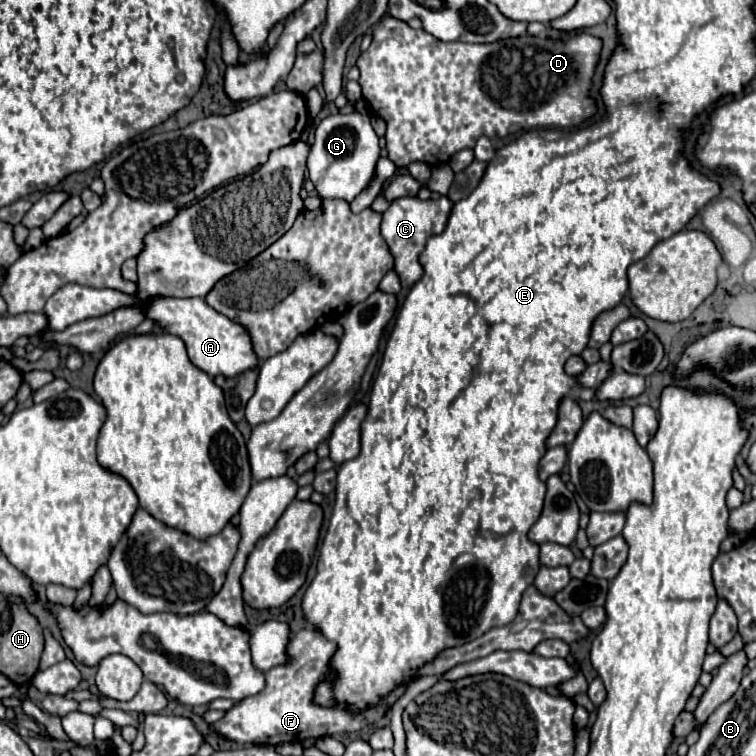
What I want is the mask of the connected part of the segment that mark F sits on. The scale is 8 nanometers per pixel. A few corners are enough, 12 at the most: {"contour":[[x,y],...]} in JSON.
{"contour":[[315,628],[287,644],[265,688],[211,724],[235,744],[355,732],[405,686],[359,716],[313,704],[335,644]]}

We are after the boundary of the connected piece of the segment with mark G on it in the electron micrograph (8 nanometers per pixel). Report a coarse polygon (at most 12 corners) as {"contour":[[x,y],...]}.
{"contour":[[367,114],[321,120],[307,158],[321,198],[351,202],[373,178]]}

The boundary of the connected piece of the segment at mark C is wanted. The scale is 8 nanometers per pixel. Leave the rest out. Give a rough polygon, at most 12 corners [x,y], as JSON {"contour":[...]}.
{"contour":[[447,196],[397,198],[381,234],[403,288],[421,276],[419,254],[447,226]]}

